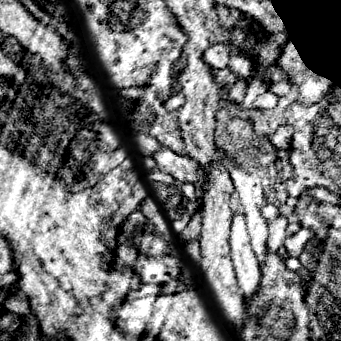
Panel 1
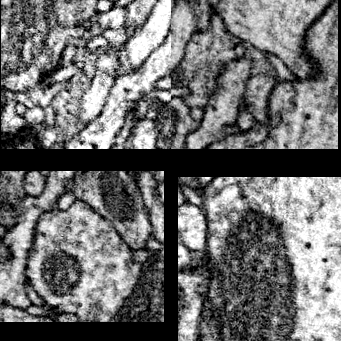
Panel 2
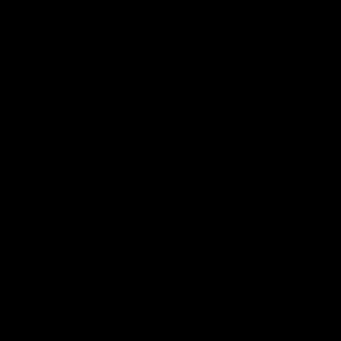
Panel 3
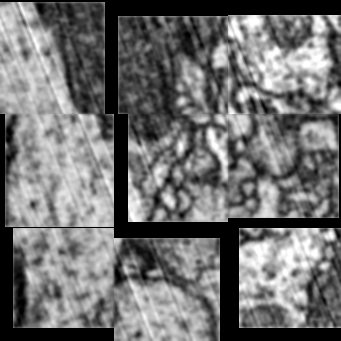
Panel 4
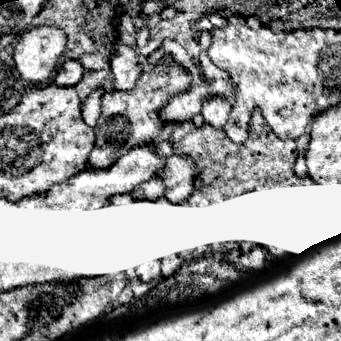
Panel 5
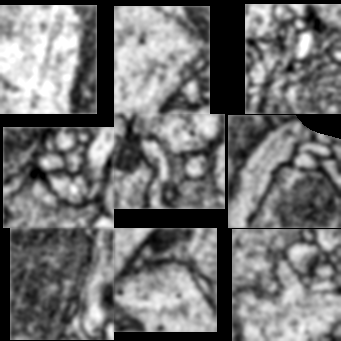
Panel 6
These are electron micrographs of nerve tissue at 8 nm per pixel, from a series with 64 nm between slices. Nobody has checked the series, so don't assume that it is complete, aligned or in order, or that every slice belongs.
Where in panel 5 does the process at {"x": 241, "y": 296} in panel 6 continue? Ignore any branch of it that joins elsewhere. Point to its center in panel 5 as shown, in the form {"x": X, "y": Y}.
{"x": 286, "y": 80}

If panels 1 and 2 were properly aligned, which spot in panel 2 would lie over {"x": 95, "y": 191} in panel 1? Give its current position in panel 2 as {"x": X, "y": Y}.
{"x": 257, "y": 210}

